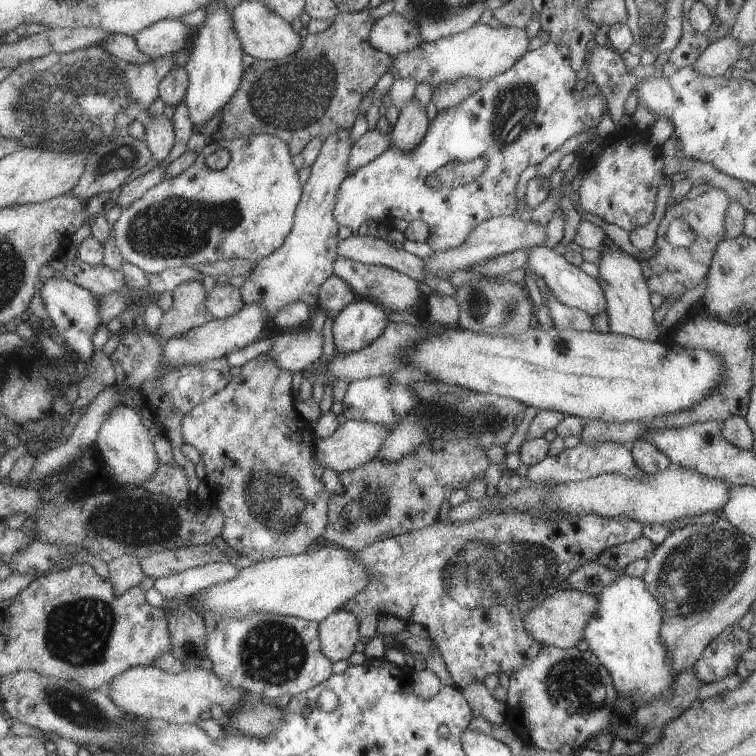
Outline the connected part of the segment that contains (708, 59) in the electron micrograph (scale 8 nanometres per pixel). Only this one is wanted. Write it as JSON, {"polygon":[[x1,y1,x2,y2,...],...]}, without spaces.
{"polygon":[[730,33,708,44,691,65,696,73,705,76,719,76,733,68,741,56,740,42]]}

